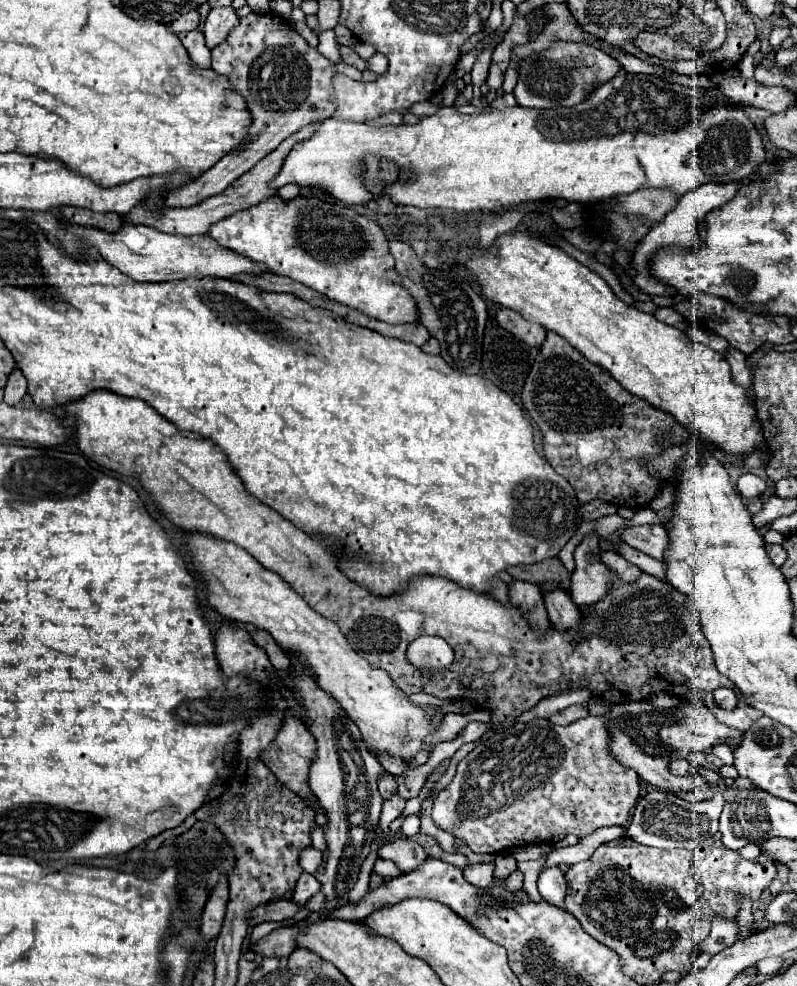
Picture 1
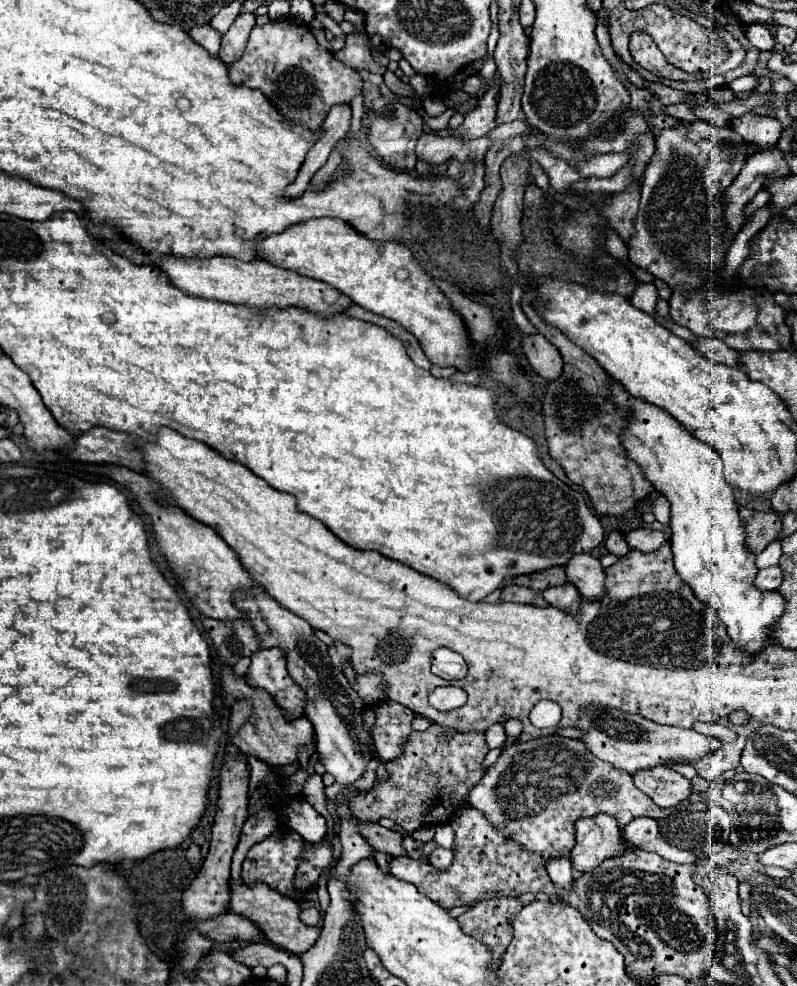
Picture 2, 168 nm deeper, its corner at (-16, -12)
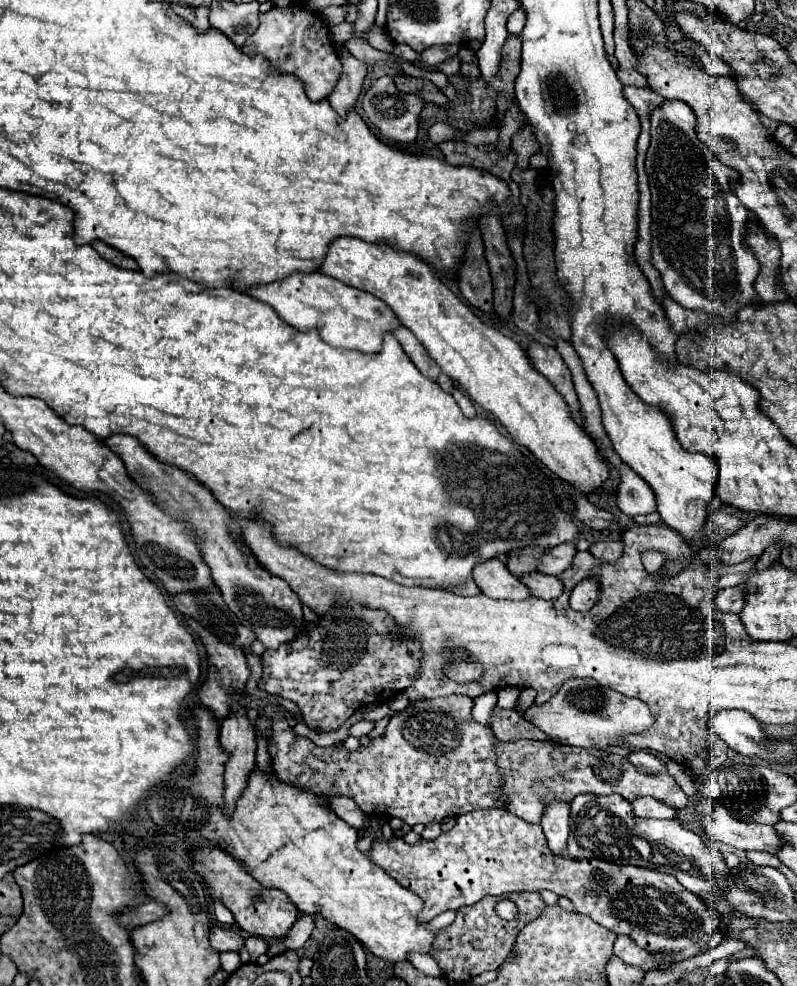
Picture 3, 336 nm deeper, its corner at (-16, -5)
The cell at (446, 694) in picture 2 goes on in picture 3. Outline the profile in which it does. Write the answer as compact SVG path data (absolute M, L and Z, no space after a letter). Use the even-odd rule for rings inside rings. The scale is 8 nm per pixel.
M450 695L436 699L418 699L410 701L406 709L396 713L386 731L380 737L370 739L368 745L360 745L356 751L348 751L344 745L318 747L308 737L300 737L292 731L286 717L276 711L272 713L272 739L268 745L268 753L272 757L274 773L292 785L298 785L316 795L344 795L356 801L356 805L366 815L386 815L398 817L406 825L416 823L440 823L444 817L466 815L478 809L504 809L504 799L500 799L500 771L496 767L496 737L490 727L472 719L474 701L466 695ZM434 705L440 709L434 715Z

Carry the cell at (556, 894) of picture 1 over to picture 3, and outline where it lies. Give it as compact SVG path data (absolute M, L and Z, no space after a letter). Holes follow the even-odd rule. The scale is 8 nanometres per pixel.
M548 801L548 805L544 805L544 815L540 825L546 835L548 847L556 855L562 855L566 849L566 839L570 833L568 813L570 813L570 803L566 801Z

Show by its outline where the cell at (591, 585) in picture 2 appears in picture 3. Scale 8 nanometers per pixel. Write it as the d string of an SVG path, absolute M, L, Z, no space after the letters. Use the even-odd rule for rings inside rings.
M560 543L556 547L544 549L544 555L536 569L546 575L560 575L564 569L568 569L572 565L574 555L576 555L574 543Z

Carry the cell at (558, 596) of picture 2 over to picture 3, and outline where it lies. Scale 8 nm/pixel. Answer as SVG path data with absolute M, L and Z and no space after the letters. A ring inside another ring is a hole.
M538 571L528 573L528 575L522 575L520 581L522 581L524 585L528 585L530 595L540 597L540 599L554 599L556 595L562 593L562 583L560 583L556 577L542 575L542 573L538 573Z

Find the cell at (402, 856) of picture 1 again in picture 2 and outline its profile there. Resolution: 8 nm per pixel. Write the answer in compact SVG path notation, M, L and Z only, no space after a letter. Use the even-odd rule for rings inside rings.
M366 822L364 824L364 836L368 836L368 840L372 840L372 844L376 844L378 852L384 852L388 856L408 856L404 846L402 846L402 834L392 832L382 828L378 822Z

